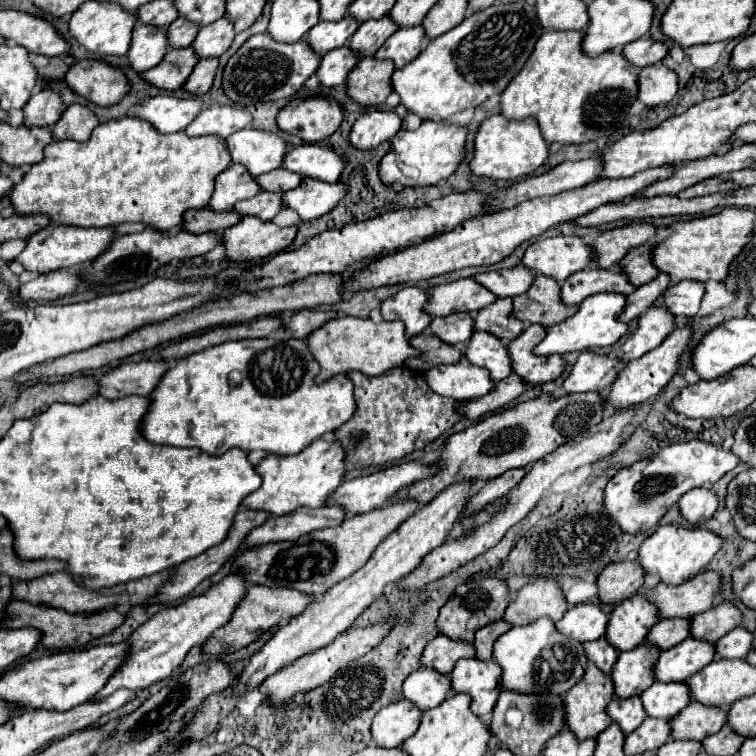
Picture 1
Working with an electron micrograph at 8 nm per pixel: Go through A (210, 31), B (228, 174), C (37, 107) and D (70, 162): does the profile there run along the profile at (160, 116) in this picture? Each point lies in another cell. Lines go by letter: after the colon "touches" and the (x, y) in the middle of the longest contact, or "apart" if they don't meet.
A: apart
B: apart
C: apart
D: touches (155, 128)

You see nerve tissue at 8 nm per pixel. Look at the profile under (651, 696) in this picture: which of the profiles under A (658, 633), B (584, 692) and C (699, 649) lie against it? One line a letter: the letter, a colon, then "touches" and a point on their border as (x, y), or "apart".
A: apart
B: apart
C: touches (669, 682)

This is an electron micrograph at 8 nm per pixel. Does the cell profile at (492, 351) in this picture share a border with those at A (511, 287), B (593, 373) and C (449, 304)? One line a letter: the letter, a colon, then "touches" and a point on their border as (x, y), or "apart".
A: apart
B: apart
C: apart

